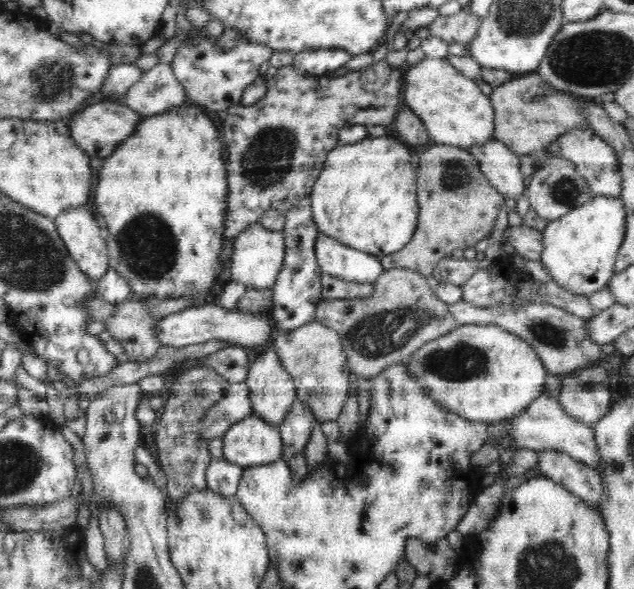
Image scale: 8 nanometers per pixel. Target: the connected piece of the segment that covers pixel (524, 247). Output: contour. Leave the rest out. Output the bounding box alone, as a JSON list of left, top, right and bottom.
[503,225,544,261]

